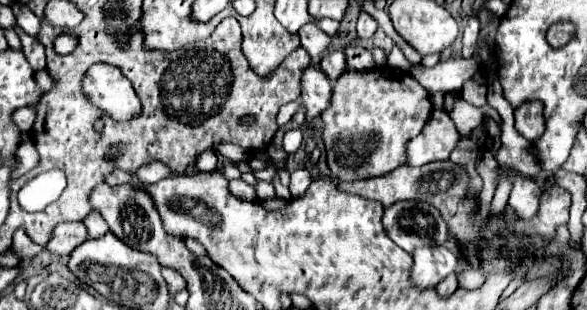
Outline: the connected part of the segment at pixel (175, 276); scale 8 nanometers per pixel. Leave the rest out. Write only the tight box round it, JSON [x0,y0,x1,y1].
[163,268,185,294]

